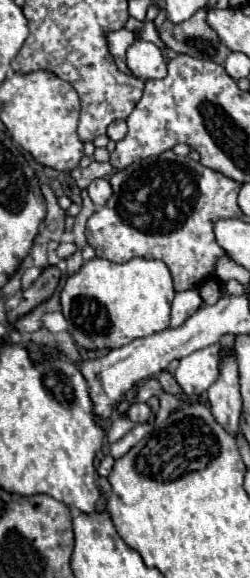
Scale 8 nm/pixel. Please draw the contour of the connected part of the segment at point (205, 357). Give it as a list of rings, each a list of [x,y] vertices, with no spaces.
[[[224,336],[218,344],[192,352],[190,356],[184,356],[180,360],[180,366],[176,368],[174,378],[186,396],[202,394],[210,388],[210,384],[214,384],[214,380],[218,378],[220,350],[222,348],[232,350],[232,346],[234,346],[234,336]]]

